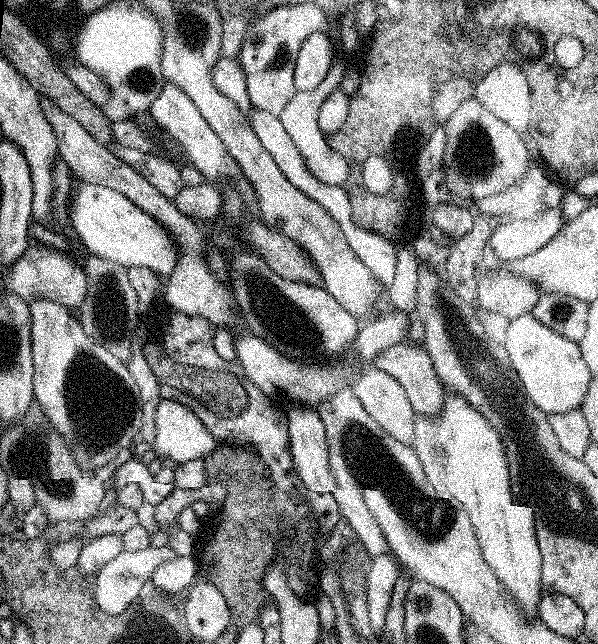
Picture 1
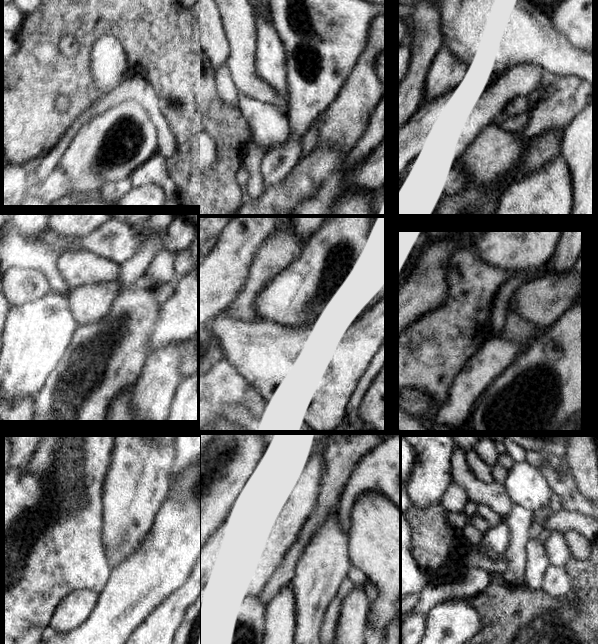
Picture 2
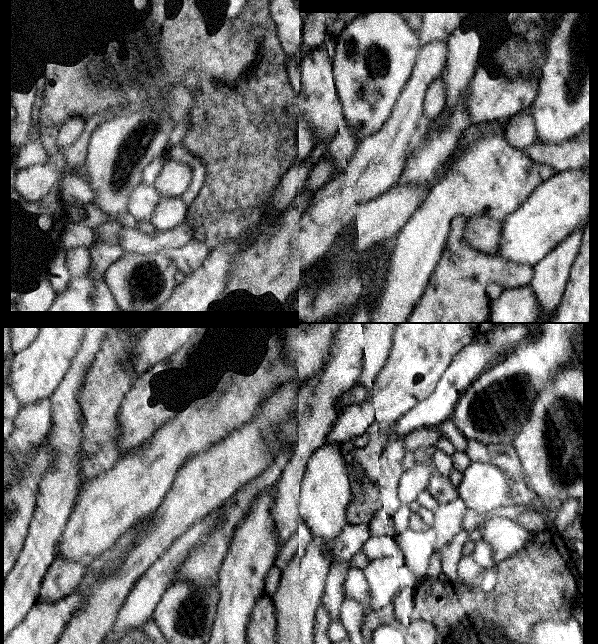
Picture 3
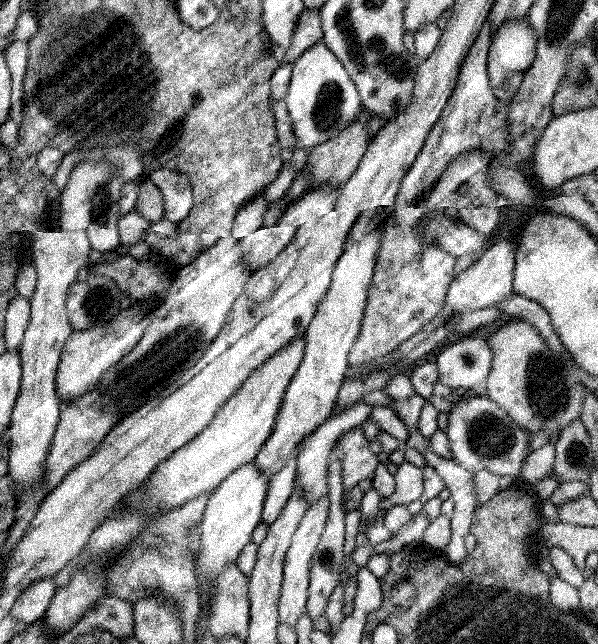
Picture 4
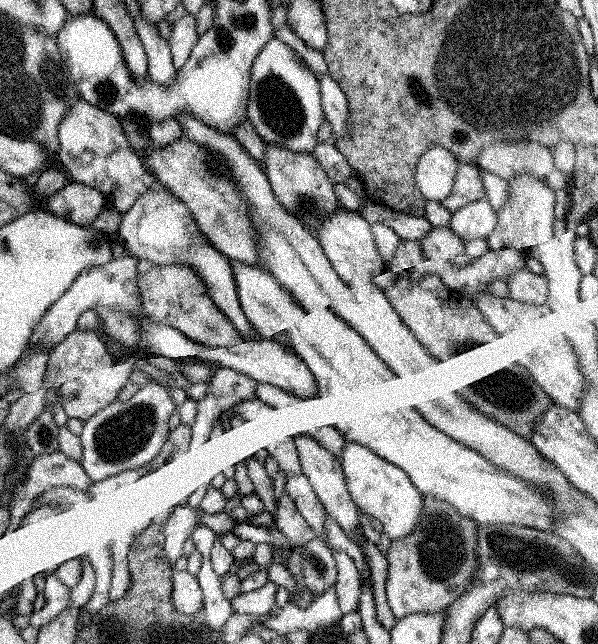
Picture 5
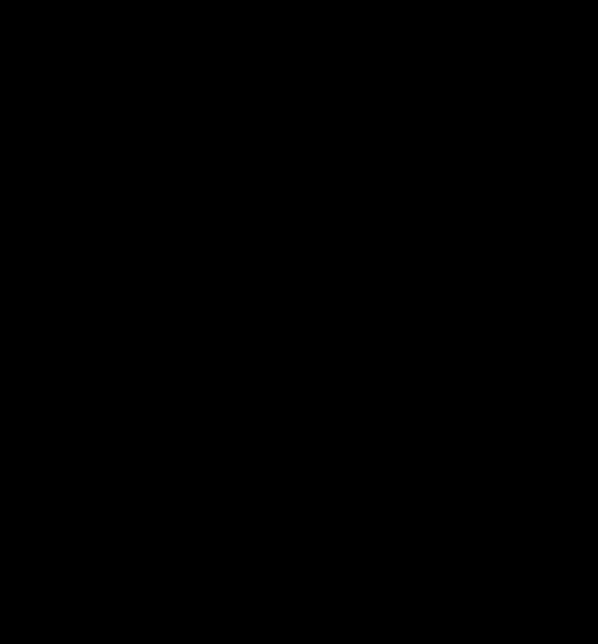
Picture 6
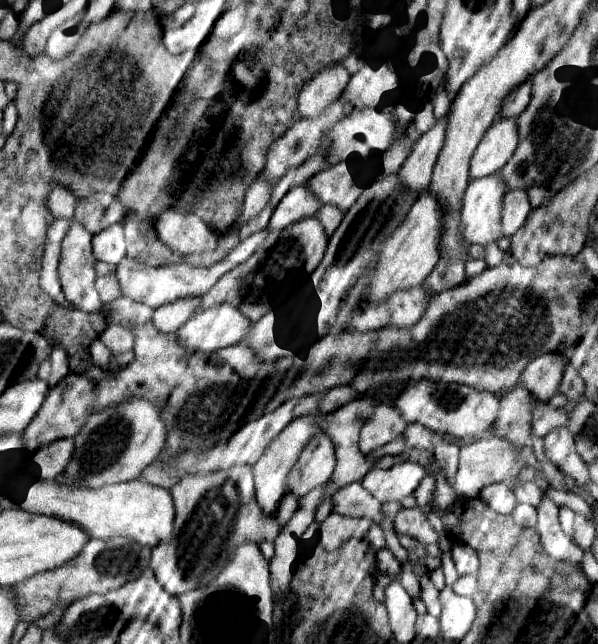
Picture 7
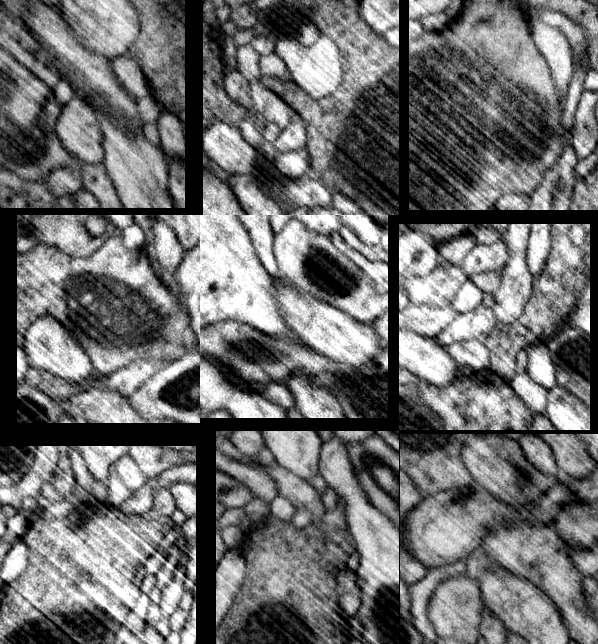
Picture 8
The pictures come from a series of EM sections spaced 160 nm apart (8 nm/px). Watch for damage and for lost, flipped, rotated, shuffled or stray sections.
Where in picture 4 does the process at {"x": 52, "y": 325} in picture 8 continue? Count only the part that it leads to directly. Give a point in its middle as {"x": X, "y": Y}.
{"x": 535, "y": 387}

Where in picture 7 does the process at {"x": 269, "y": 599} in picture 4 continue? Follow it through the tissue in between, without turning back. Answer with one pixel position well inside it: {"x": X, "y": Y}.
{"x": 383, "y": 426}

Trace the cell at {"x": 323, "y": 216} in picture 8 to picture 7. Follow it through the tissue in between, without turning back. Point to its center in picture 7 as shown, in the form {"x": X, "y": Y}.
{"x": 298, "y": 203}

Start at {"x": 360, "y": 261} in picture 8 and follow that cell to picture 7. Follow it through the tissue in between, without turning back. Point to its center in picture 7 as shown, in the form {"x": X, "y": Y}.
{"x": 158, "y": 286}

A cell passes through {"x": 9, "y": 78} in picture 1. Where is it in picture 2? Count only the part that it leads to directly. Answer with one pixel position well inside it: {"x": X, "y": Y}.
{"x": 585, "y": 145}

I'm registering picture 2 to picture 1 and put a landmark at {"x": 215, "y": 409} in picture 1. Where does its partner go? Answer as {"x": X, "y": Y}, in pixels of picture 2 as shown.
{"x": 403, "y": 418}

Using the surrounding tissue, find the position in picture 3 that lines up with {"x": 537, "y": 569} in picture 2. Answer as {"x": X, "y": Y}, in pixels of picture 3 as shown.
{"x": 473, "y": 566}

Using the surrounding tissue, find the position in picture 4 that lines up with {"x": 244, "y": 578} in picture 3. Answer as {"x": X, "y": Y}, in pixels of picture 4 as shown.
{"x": 218, "y": 572}

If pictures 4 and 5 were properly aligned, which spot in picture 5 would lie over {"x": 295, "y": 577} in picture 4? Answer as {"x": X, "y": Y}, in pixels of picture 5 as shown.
{"x": 342, "y": 584}

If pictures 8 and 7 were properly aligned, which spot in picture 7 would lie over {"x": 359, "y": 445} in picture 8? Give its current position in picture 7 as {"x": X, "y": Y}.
{"x": 254, "y": 444}

